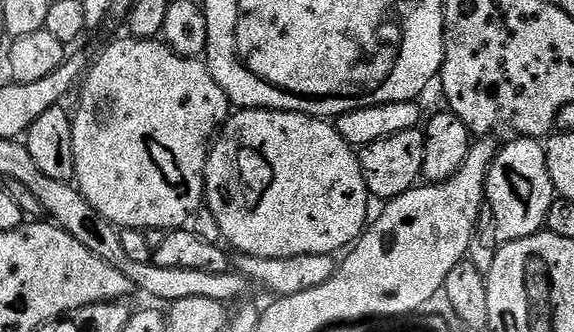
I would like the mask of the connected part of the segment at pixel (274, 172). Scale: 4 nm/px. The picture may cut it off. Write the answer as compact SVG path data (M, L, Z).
M240 109L233 112L224 122L214 144L208 150L208 162L204 168L204 196L206 209L212 212L221 235L233 245L233 250L236 253L258 255L266 259L290 259L294 255L322 255L323 253L339 254L339 249L347 250L355 242L370 221L370 216L368 217L370 194L366 187L366 179L362 179L362 167L357 150L348 145L346 139L342 139L335 124L324 119L307 117L305 113L282 113L278 109Z

